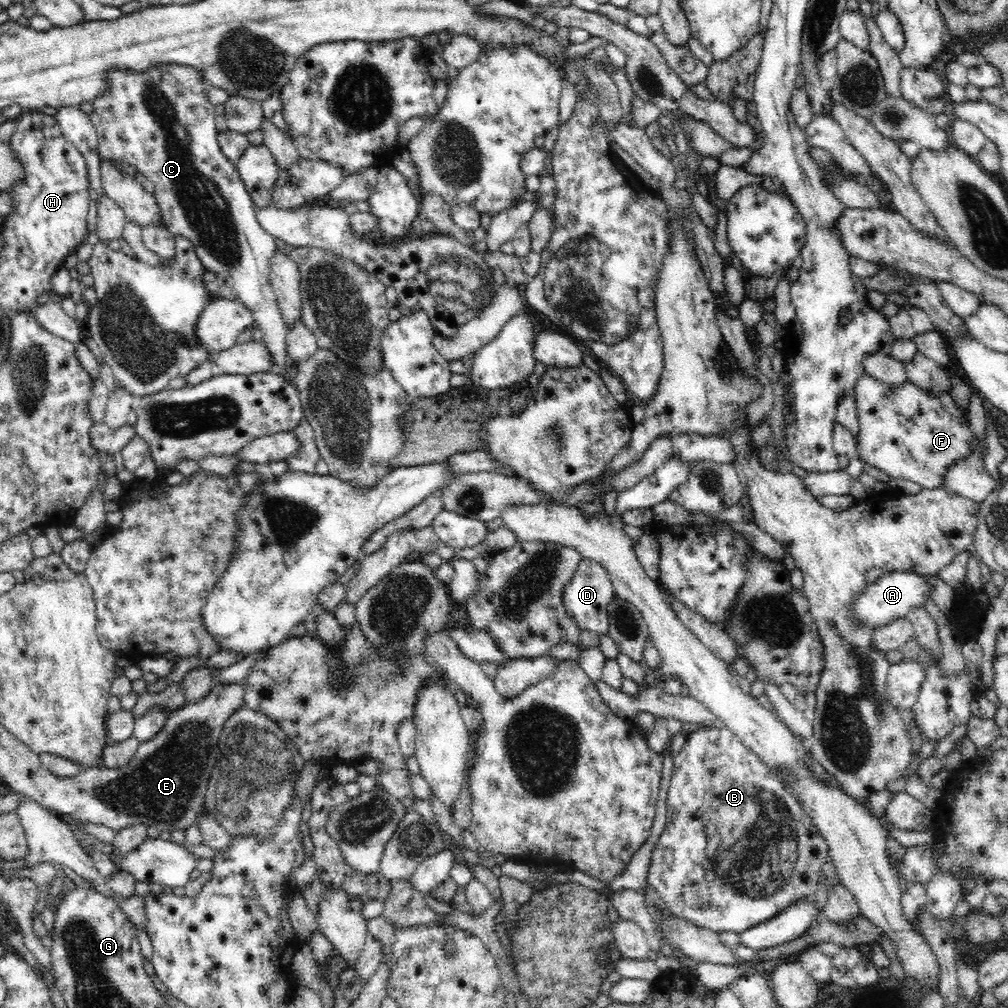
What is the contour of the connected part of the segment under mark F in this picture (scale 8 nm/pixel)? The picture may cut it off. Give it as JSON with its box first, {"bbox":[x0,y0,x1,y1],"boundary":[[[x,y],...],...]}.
{"bbox":[853,373,978,490],"boundary":[[[862,373],[855,384],[853,396],[859,420],[859,429],[855,436],[857,455],[864,463],[886,473],[892,482],[915,483],[927,490],[943,488],[945,473],[953,464],[970,456],[978,447],[978,438],[968,422],[969,412],[958,407],[950,393],[934,398],[908,379],[903,385],[890,389],[884,382]]]}

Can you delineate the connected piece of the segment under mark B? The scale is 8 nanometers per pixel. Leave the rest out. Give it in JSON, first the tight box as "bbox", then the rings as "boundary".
{"bbox":[648,726,829,934],"boundary":[[[726,726],[700,727],[689,735],[682,750],[673,756],[667,821],[652,852],[648,884],[658,891],[674,917],[718,934],[724,930],[743,933],[798,900],[815,900],[822,865],[829,861],[829,846],[790,791],[792,779],[782,769],[768,769]]]}

